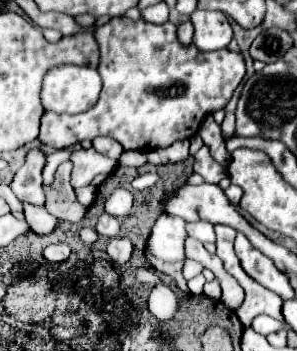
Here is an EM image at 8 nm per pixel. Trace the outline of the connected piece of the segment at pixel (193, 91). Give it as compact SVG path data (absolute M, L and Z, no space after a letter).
M115 17L109 23L95 29L95 39L101 47L101 61L99 61L99 75L103 79L103 91L95 107L81 115L59 115L59 113L45 113L41 119L41 135L39 139L53 147L65 149L71 145L79 145L85 139L109 135L117 139L125 149L157 149L169 147L175 141L191 139L197 135L197 127L205 119L205 115L215 113L227 105L233 91L245 77L245 61L241 53L233 53L229 49L221 51L199 51L195 45L183 47L175 37L173 23L153 25L143 19L131 21L127 17Z

